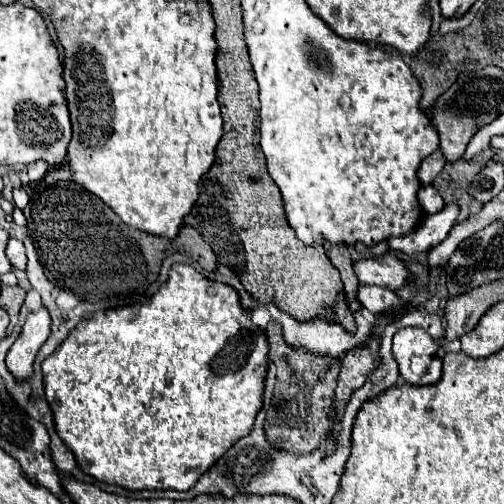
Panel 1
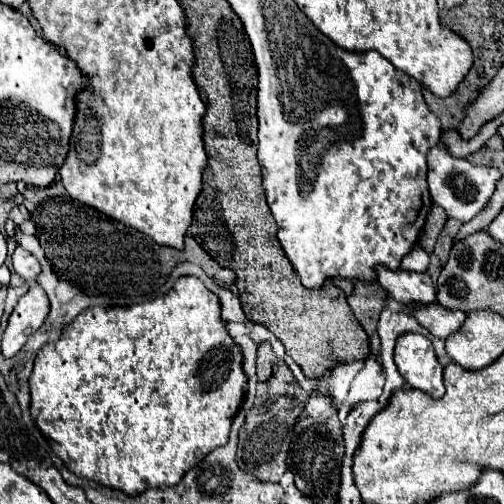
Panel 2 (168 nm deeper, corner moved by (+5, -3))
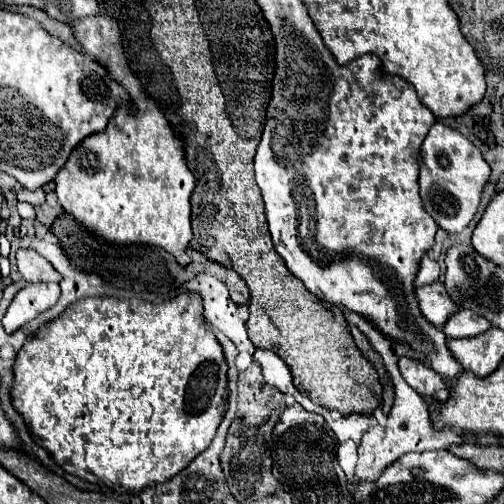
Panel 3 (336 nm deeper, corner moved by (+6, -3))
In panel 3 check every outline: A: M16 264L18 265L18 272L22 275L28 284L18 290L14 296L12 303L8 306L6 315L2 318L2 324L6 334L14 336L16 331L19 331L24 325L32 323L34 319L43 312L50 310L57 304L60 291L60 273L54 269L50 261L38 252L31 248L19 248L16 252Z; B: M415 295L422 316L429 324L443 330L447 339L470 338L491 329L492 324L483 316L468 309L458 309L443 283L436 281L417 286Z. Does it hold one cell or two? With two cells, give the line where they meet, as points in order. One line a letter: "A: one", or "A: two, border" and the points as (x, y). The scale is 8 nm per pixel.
A: two, border (28, 283), (43, 282), (58, 283)
B: two, border (459, 310), (453, 312), (444, 321), (441, 329)

